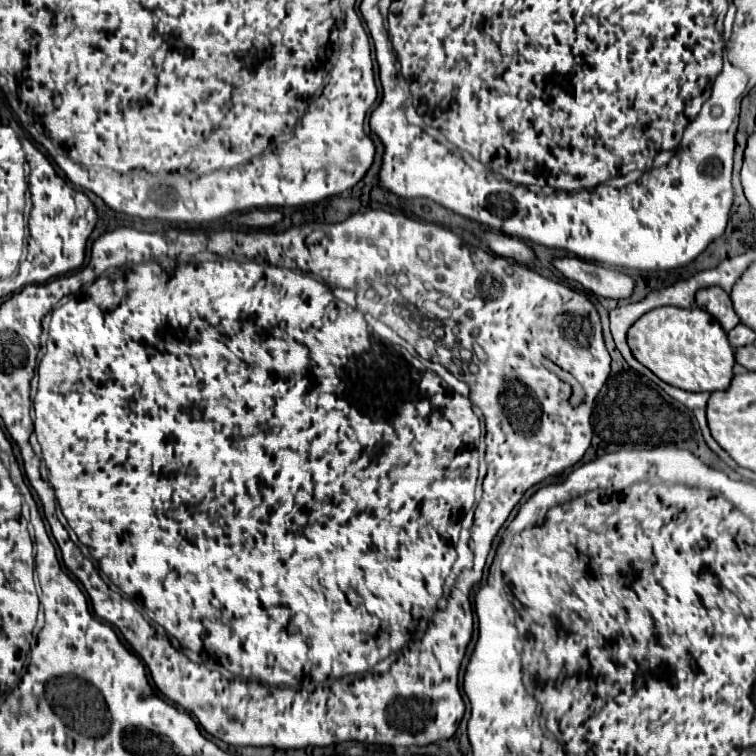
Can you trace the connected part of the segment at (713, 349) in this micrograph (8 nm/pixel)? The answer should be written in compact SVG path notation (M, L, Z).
M660 307L648 311L644 317L640 317L628 331L628 345L632 349L632 355L648 367L654 375L658 375L668 385L674 385L678 389L686 391L724 391L730 387L732 381L732 367L734 367L734 349L728 343L726 331L708 315L704 309L690 307L690 309L678 309L678 307Z

